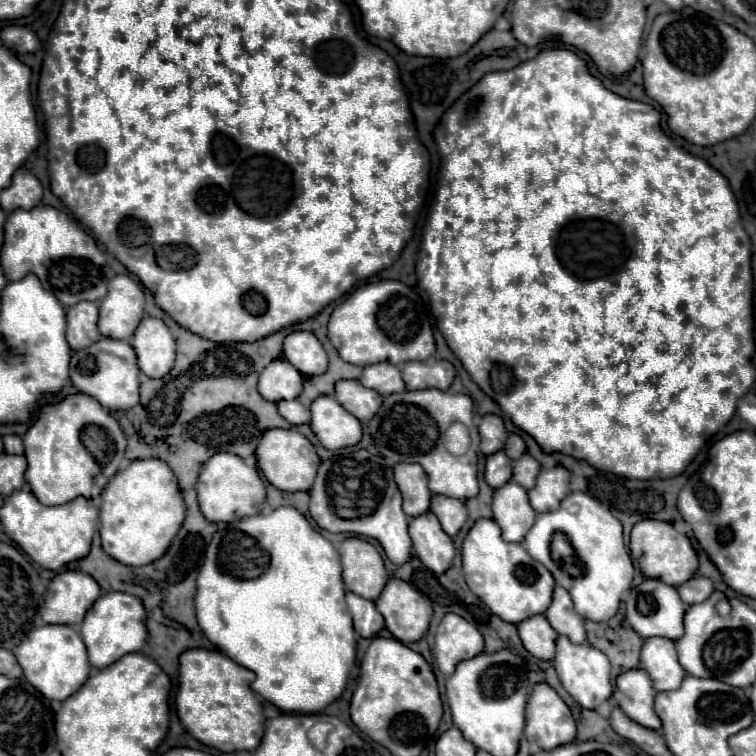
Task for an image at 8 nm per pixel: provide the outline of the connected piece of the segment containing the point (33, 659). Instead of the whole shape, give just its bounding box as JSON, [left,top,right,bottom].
[15,625,91,701]

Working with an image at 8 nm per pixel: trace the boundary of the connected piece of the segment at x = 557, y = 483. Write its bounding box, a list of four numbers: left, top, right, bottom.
[529,467,569,513]

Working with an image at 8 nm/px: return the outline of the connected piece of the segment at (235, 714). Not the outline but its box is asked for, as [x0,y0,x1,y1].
[177,649,263,753]

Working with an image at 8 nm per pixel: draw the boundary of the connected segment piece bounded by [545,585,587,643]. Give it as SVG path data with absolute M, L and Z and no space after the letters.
M559 585L555 587L553 601L551 601L549 609L545 611L545 617L549 619L551 627L559 635L567 635L573 643L585 643L587 641L585 621L583 621L583 617L579 617L575 613L569 593L565 589L561 589Z

